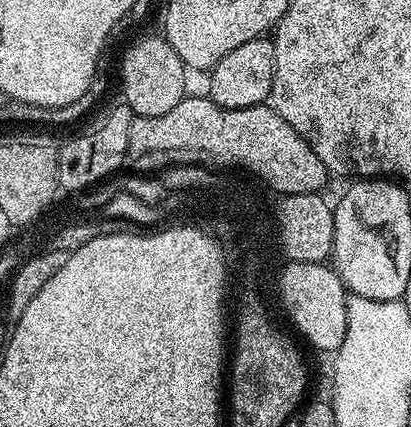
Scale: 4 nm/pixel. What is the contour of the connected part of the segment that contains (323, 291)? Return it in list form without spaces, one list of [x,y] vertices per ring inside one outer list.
[[[289,262],[280,275],[280,299],[292,323],[320,351],[334,353],[346,337],[349,292],[331,266],[324,263]]]

